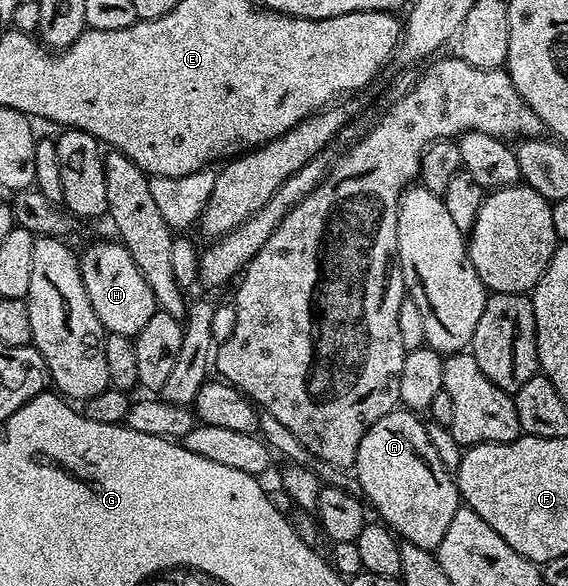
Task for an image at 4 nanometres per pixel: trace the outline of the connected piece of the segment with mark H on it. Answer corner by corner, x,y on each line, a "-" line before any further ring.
120,241
113,242
94,243
86,252
81,252
82,280
102,330
112,335
133,337
144,329
148,317
159,310
158,303
128,249

